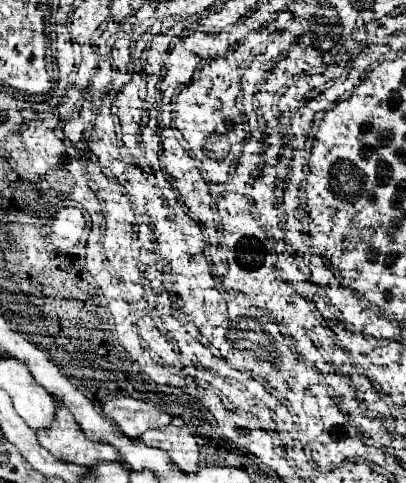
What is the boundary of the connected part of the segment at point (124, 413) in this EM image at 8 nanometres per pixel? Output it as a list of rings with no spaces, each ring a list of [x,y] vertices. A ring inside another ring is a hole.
[[[119,397],[119,399],[105,401],[101,407],[103,407],[105,417],[111,419],[115,425],[119,425],[119,429],[127,437],[133,437],[133,439],[145,433],[147,429],[165,427],[171,419],[171,415],[161,413],[159,409],[143,401],[135,401],[131,397]]]

